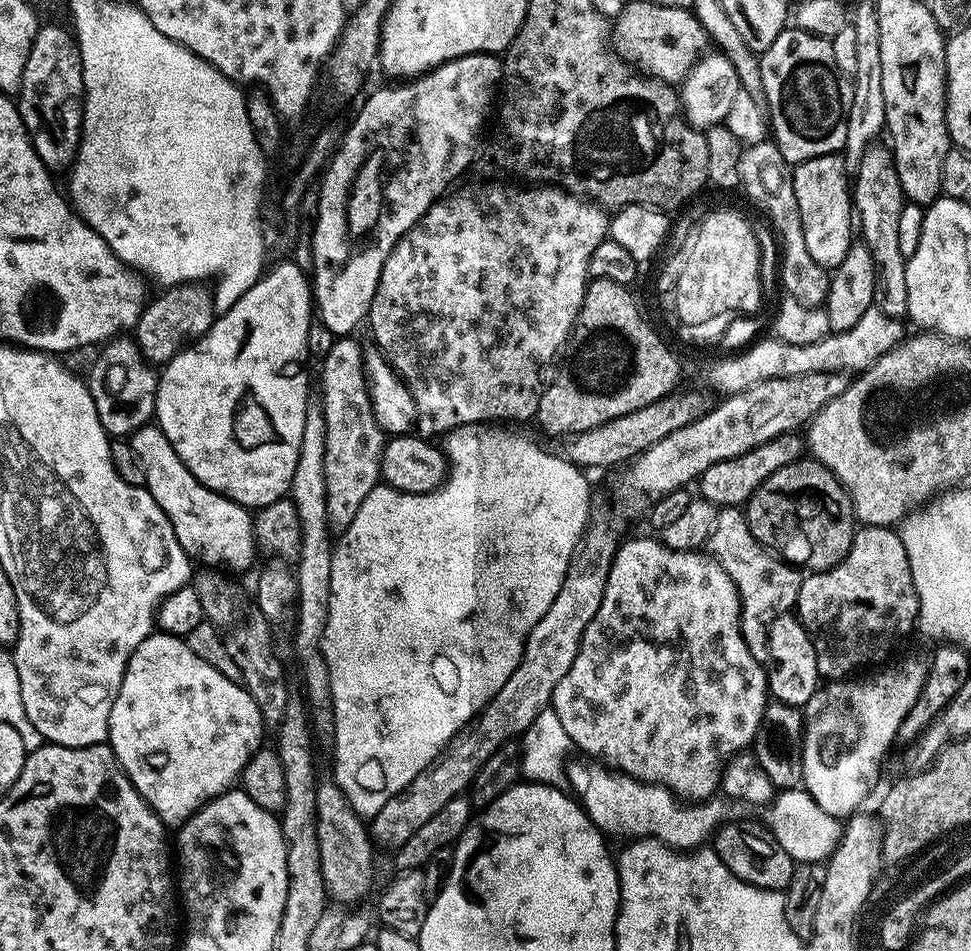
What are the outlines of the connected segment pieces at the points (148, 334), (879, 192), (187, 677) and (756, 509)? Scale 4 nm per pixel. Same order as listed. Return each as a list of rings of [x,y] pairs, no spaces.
[[[199,283],[175,284],[163,289],[157,300],[149,299],[144,306],[144,313],[138,318],[134,329],[134,339],[145,360],[153,366],[169,364],[183,348],[194,343],[210,330],[216,311],[216,297],[207,287]]]
[[[875,145],[860,157],[852,182],[853,209],[858,221],[858,232],[861,241],[870,250],[874,258],[876,271],[877,299],[875,307],[880,308],[891,317],[902,318],[907,315],[908,299],[906,298],[906,257],[899,249],[899,215],[906,203],[904,191],[898,180],[897,170],[892,158],[891,149]]]
[[[156,630],[141,642],[138,650],[134,650],[134,654],[128,659],[122,686],[118,690],[118,694],[114,698],[114,706],[110,710],[107,743],[110,745],[112,753],[116,755],[116,761],[119,762],[124,773],[130,778],[130,782],[138,790],[140,797],[156,811],[157,818],[166,826],[172,826],[172,824],[179,826],[190,819],[203,804],[209,804],[223,792],[229,791],[241,779],[244,767],[250,762],[251,756],[259,751],[265,743],[263,741],[264,727],[266,727],[266,721],[262,710],[258,706],[258,702],[254,702],[251,691],[245,688],[243,683],[226,678],[226,674],[214,670],[214,666],[210,666],[210,662],[202,662],[202,658],[198,658],[198,654],[194,654],[194,650],[190,650],[185,637],[171,636]]]
[[[811,458],[798,459],[770,474],[770,478],[766,478],[766,482],[762,482],[762,486],[758,486],[758,490],[754,490],[749,498],[746,515],[750,534],[754,534],[754,538],[763,548],[776,553],[781,560],[786,560],[801,570],[808,567],[809,573],[825,572],[827,568],[833,568],[835,564],[842,562],[842,558],[846,558],[850,550],[858,527],[848,490],[829,468]]]

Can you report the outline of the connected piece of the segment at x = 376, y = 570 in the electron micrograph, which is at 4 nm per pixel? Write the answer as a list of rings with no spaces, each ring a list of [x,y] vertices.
[[[467,424],[461,428],[447,433],[446,439],[443,441],[442,447],[444,454],[448,458],[450,465],[448,469],[448,478],[440,487],[426,494],[410,494],[409,492],[399,492],[396,488],[387,486],[377,486],[374,490],[370,490],[370,494],[366,494],[366,502],[362,502],[362,506],[358,506],[358,514],[354,514],[354,522],[350,522],[350,526],[343,529],[339,533],[338,539],[335,541],[332,549],[332,565],[330,566],[330,610],[326,618],[326,630],[324,631],[324,657],[326,658],[326,666],[330,670],[330,694],[332,695],[332,709],[334,710],[334,738],[332,744],[336,748],[336,773],[334,779],[336,784],[346,794],[346,798],[350,802],[350,806],[362,818],[371,818],[378,814],[378,810],[382,810],[382,806],[386,806],[386,802],[390,797],[403,792],[406,786],[410,786],[410,782],[414,782],[414,778],[418,778],[418,774],[422,774],[422,770],[426,770],[438,758],[438,754],[448,745],[456,736],[457,732],[461,732],[470,721],[478,716],[485,706],[488,705],[498,694],[498,690],[502,690],[502,686],[506,682],[508,673],[515,670],[520,661],[520,656],[524,653],[524,642],[528,639],[530,630],[534,630],[534,626],[538,626],[538,622],[546,610],[550,610],[550,606],[554,602],[554,598],[558,598],[558,590],[562,590],[562,582],[568,573],[568,567],[572,565],[572,557],[576,555],[584,538],[584,533],[590,527],[590,519],[588,515],[592,512],[592,492],[588,489],[588,480],[583,471],[577,468],[575,464],[565,460],[563,455],[547,452],[540,444],[535,444],[528,436],[523,436],[520,432],[511,432],[508,426],[489,426],[488,424]]]

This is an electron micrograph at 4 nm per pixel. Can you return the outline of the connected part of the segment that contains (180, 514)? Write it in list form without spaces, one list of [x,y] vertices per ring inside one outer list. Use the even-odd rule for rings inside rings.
[[[149,422],[133,432],[130,443],[134,454],[138,454],[142,461],[142,471],[146,473],[144,487],[166,514],[174,530],[174,538],[178,538],[186,555],[193,561],[201,560],[201,565],[217,570],[227,570],[232,574],[246,571],[252,559],[258,556],[256,535],[252,529],[253,513],[230,498],[202,486],[202,482],[186,470],[186,462],[178,458],[178,450],[170,446],[170,438],[166,438],[164,431],[155,423]]]

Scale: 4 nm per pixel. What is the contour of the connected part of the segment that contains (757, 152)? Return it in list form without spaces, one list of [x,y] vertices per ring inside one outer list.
[[[773,141],[747,145],[740,159],[740,178],[743,191],[768,216],[771,224],[780,235],[780,244],[784,247],[784,261],[780,264],[780,280],[784,283],[784,292],[794,297],[804,306],[818,308],[828,299],[829,269],[818,266],[814,258],[810,258],[810,250],[806,250],[806,237],[802,235],[802,216],[798,209],[798,200],[794,193],[793,167],[782,157]]]

